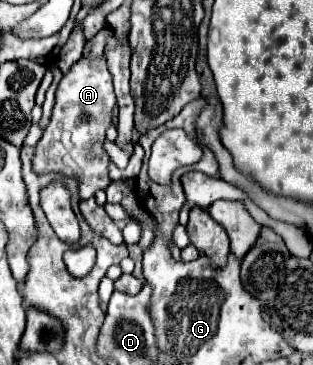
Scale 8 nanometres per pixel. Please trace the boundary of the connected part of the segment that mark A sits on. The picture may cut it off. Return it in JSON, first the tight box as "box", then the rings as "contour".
{"box":[33,55,117,199],"contour":[[[105,55],[93,59],[81,57],[77,63],[73,63],[71,69],[63,75],[59,89],[55,93],[51,123],[35,147],[33,169],[39,173],[59,171],[63,175],[77,177],[81,199],[93,197],[95,191],[99,189],[107,189],[111,179],[107,173],[109,155],[103,149],[103,141],[107,139],[105,133],[109,125],[115,123],[115,115],[113,115],[115,105],[117,101],[115,101],[113,81],[107,69]]]}

